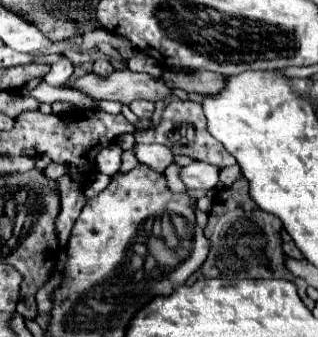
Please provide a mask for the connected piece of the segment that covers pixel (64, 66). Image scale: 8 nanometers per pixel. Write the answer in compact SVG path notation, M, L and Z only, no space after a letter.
M62 57L60 63L51 65L51 70L43 77L43 81L54 85L54 87L60 87L60 85L64 85L64 83L70 79L72 71L74 71L72 61L66 59L66 57Z

